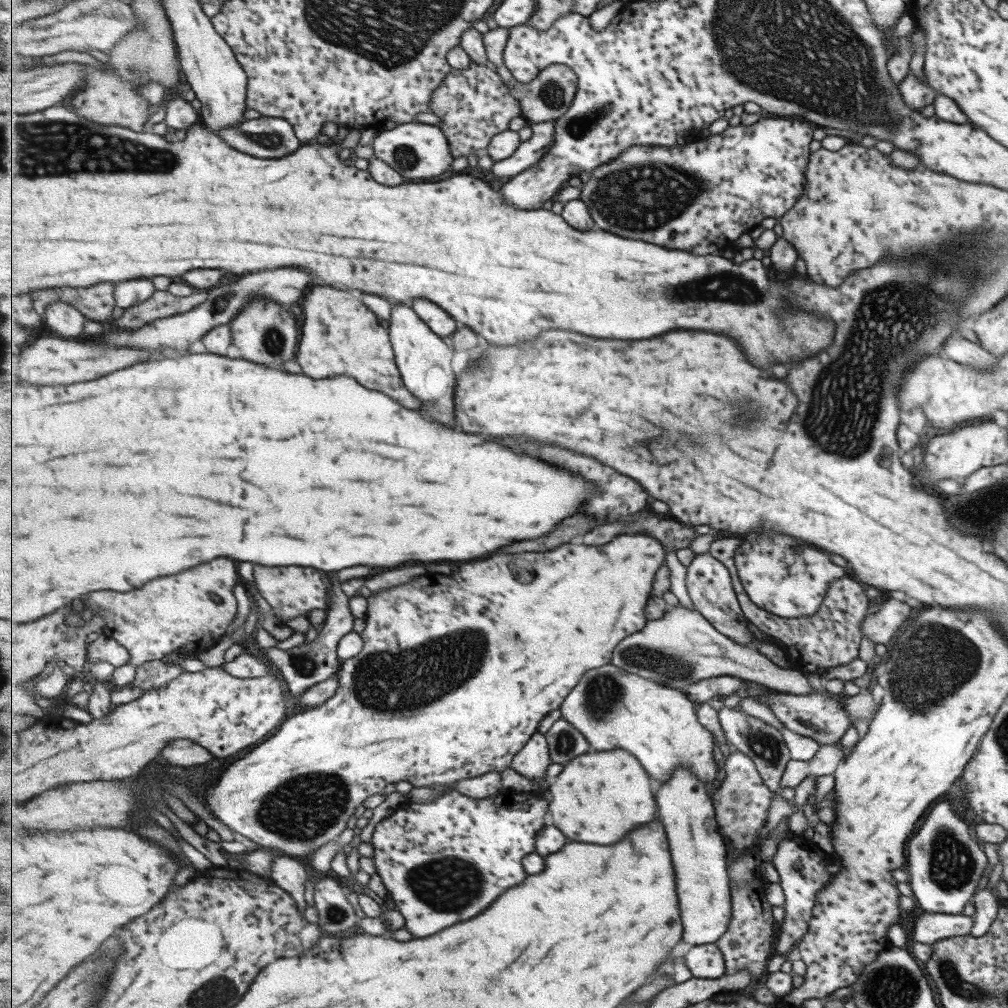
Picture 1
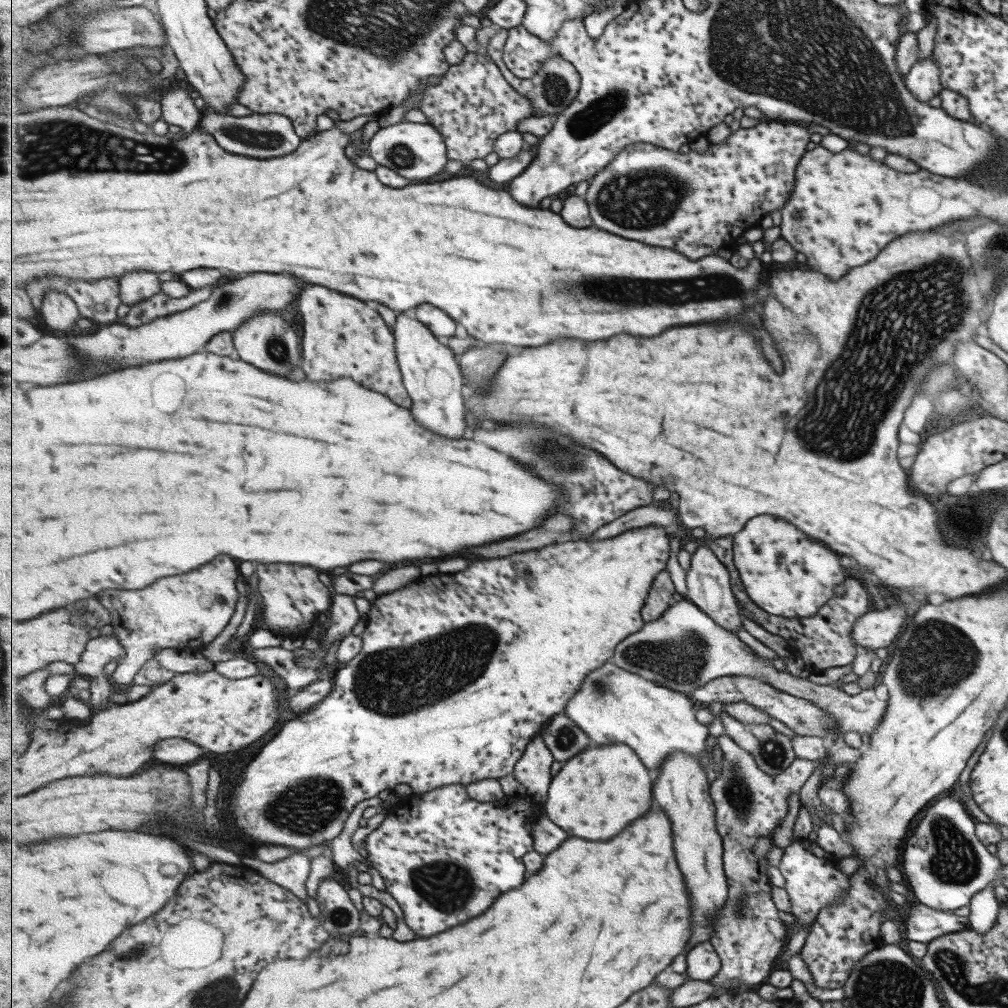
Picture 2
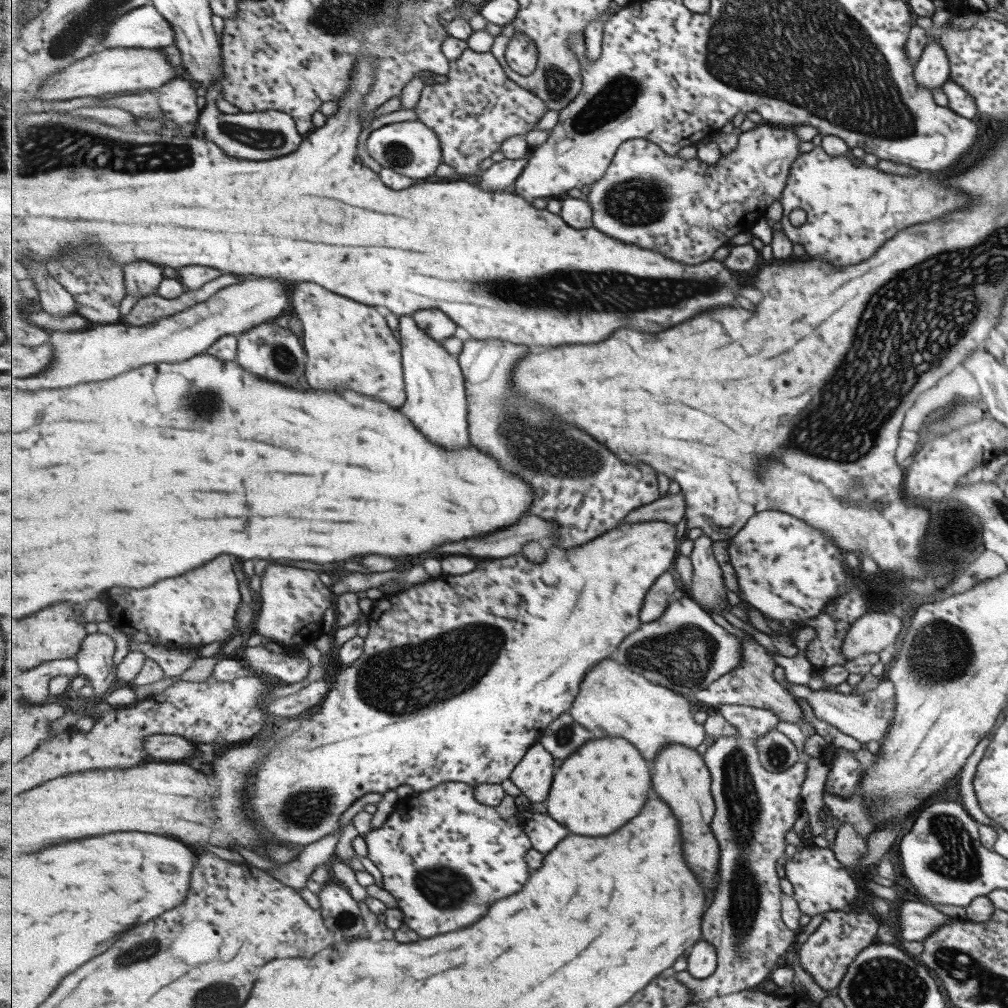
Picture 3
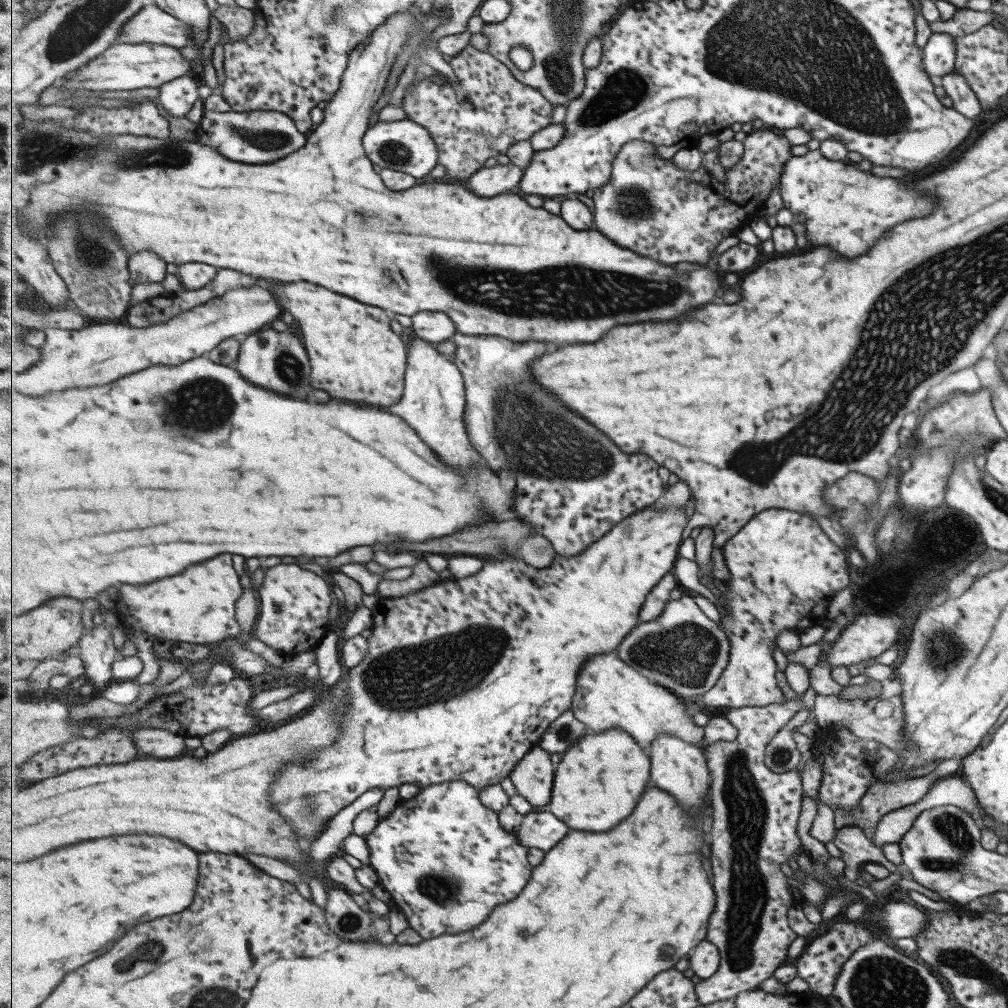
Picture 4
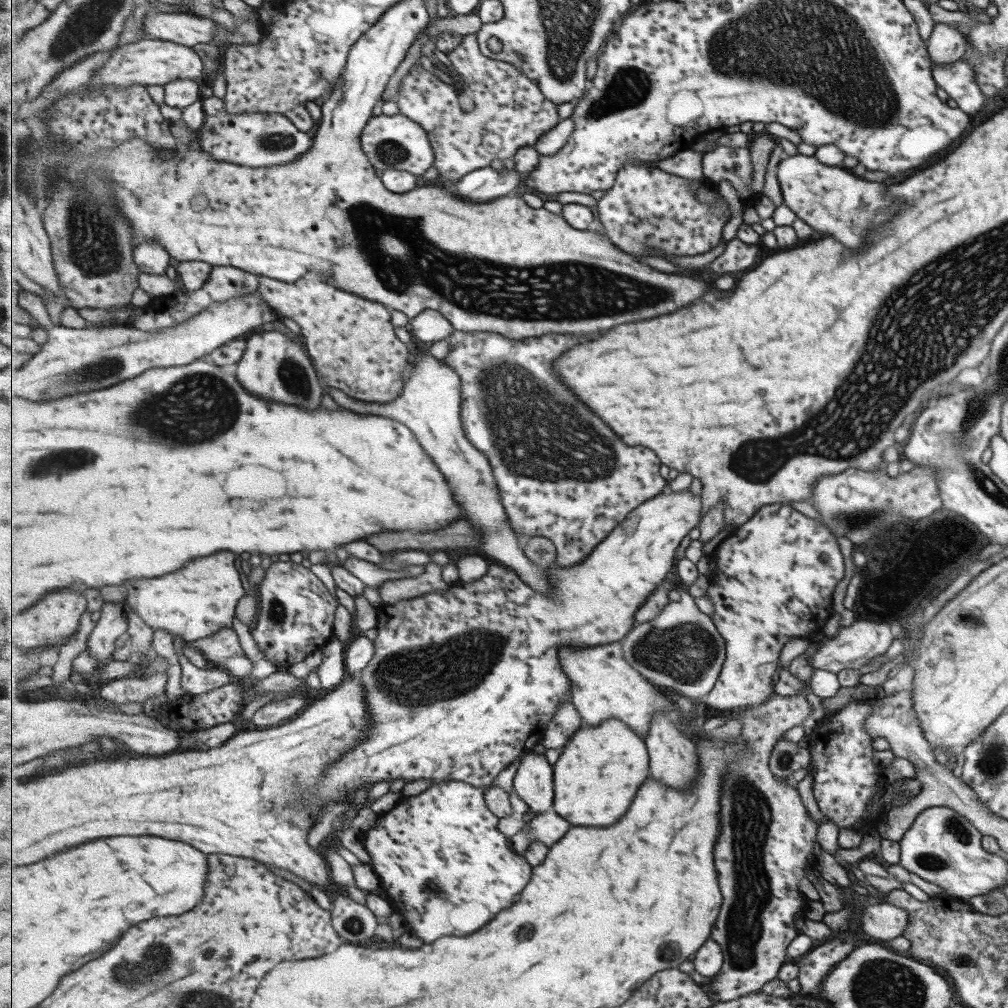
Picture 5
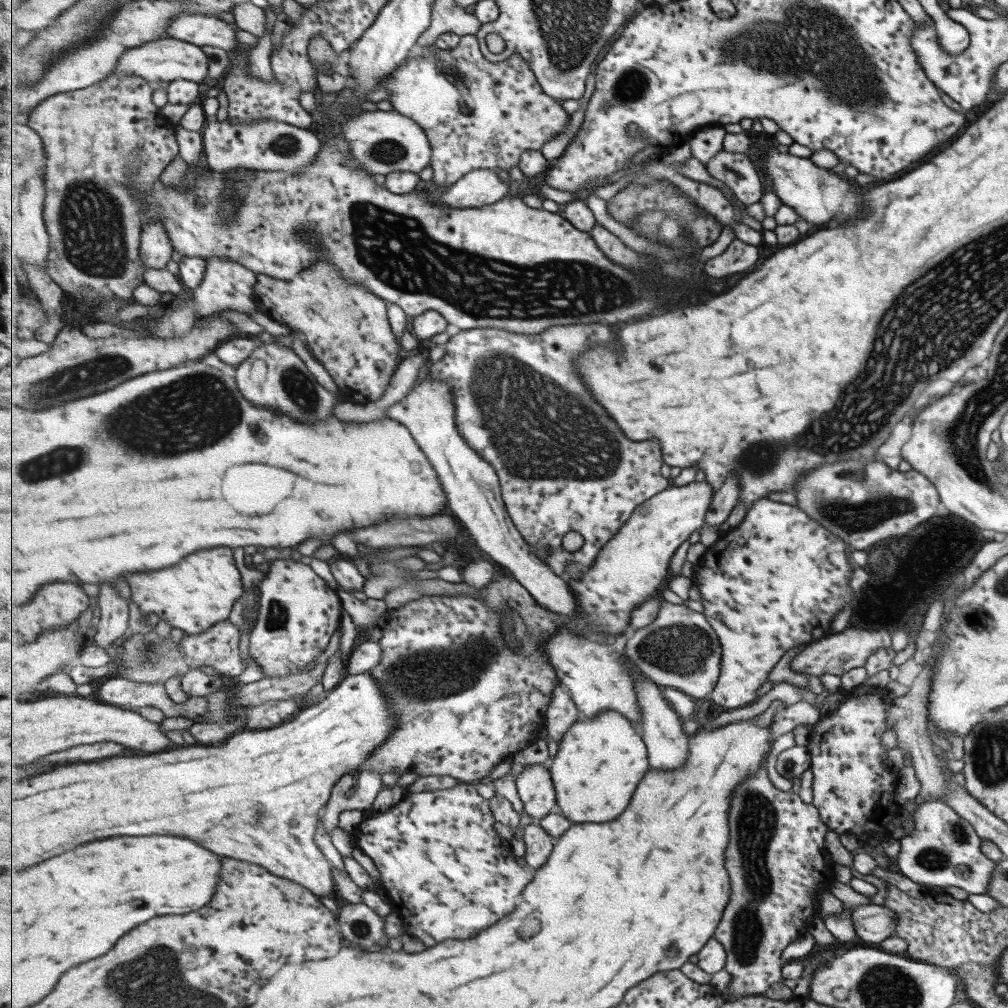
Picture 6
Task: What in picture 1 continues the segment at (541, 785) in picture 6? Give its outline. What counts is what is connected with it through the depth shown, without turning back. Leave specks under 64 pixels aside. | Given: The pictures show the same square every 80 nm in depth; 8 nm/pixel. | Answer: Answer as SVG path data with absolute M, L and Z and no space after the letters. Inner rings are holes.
M537 731L513 759L512 768L533 781L543 781L551 763L552 756L547 737Z

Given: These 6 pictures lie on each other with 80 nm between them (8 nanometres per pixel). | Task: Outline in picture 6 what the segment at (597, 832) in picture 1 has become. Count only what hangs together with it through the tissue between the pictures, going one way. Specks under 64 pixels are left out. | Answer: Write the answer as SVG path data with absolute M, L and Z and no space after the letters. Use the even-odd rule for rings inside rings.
M605 709L595 718L582 716L567 729L549 768L556 788L558 811L575 824L611 822L627 810L643 774L647 774L649 768L652 764L649 764L648 746L640 728L631 719L611 709Z

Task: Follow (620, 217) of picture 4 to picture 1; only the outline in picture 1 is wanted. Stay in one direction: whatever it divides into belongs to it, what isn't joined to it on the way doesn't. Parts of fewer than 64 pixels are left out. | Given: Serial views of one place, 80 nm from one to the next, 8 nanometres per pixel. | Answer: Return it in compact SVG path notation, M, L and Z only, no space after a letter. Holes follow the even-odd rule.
M769 117L747 126L731 124L723 134L697 137L697 140L675 148L632 146L620 153L621 158L617 157L591 172L589 181L581 186L579 198L588 206L598 229L633 240L645 238L645 242L669 246L673 250L715 255L715 252L718 254L732 248L737 238L751 232L761 224L761 220L778 218L787 213L803 196L804 186L807 185L804 170L810 156L807 150L809 142L811 130L803 124L803 120Z

